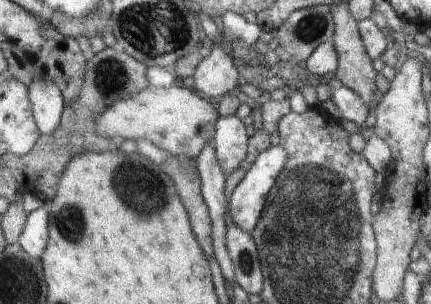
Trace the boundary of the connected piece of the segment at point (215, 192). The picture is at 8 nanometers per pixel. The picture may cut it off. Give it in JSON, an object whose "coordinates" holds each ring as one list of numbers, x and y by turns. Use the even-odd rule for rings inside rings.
{"coordinates":[[214,138,209,139,197,156,197,170,201,182,201,196,207,205,211,220,213,254,221,270,221,275,231,288,231,284,236,284,236,279,234,265,226,246,227,226,224,220,228,204,224,193,226,175,221,171,219,161,217,161,214,140]]}

